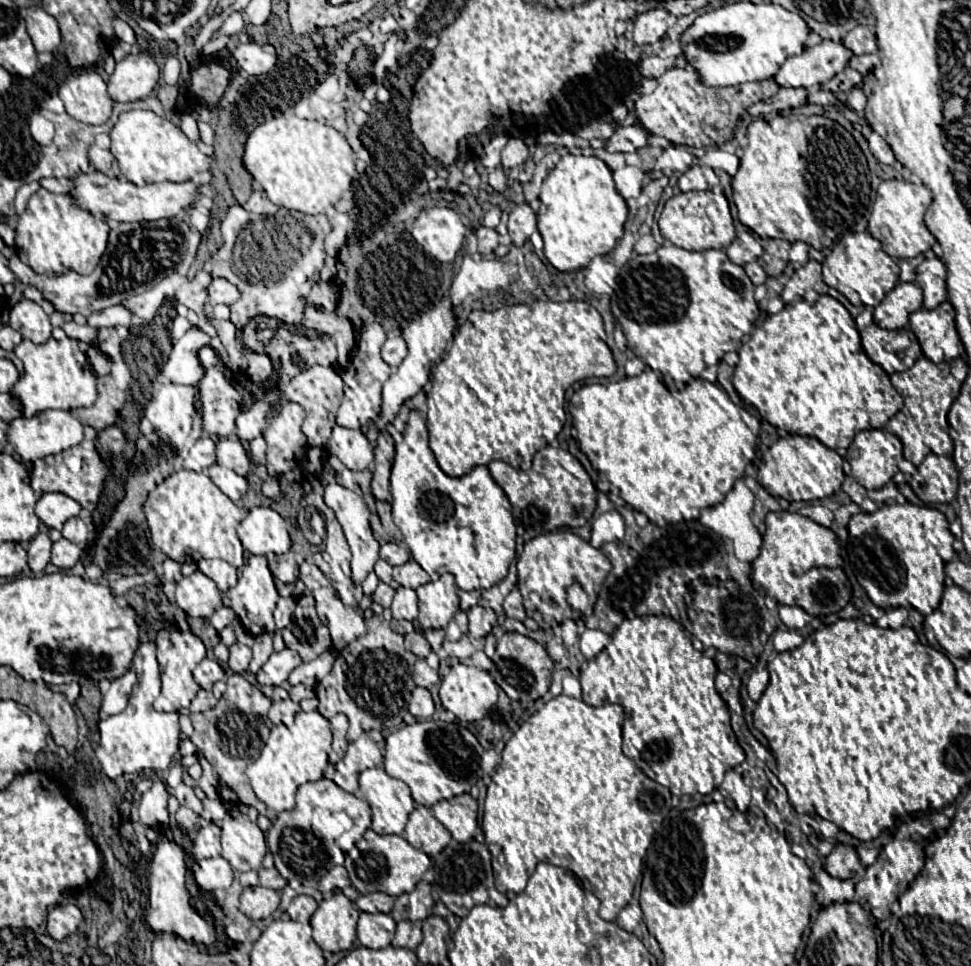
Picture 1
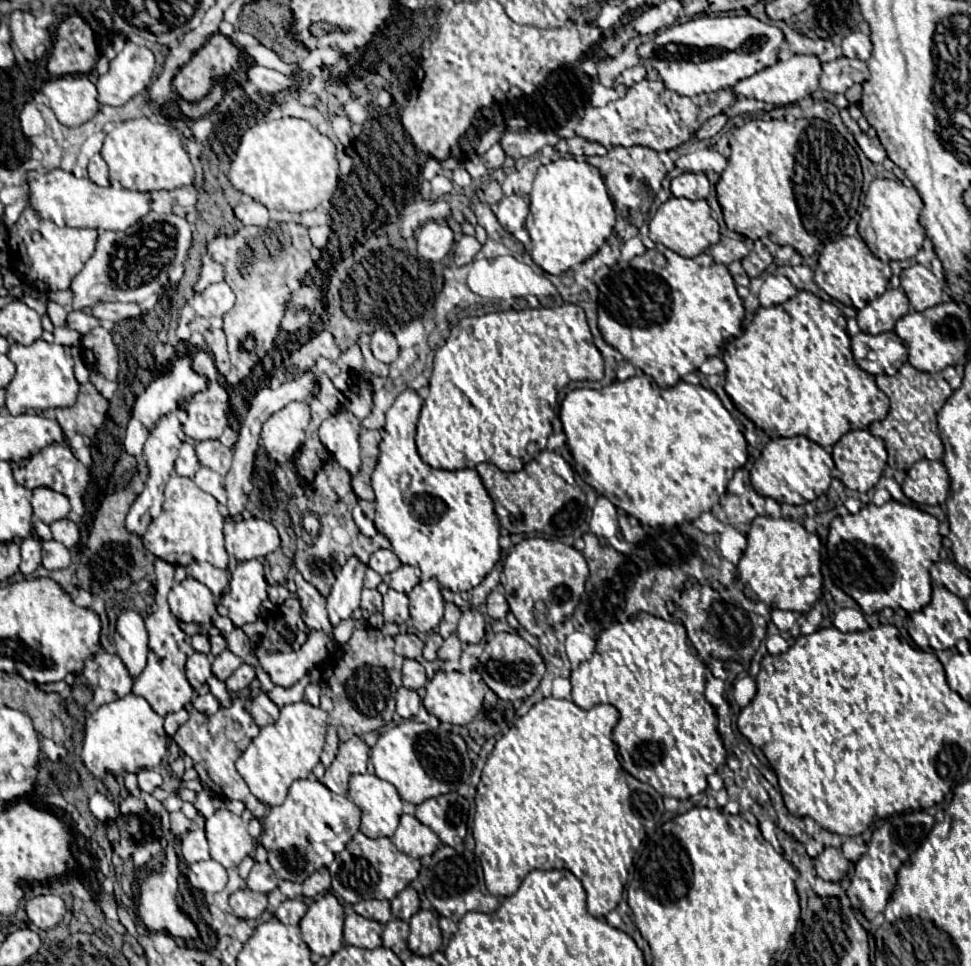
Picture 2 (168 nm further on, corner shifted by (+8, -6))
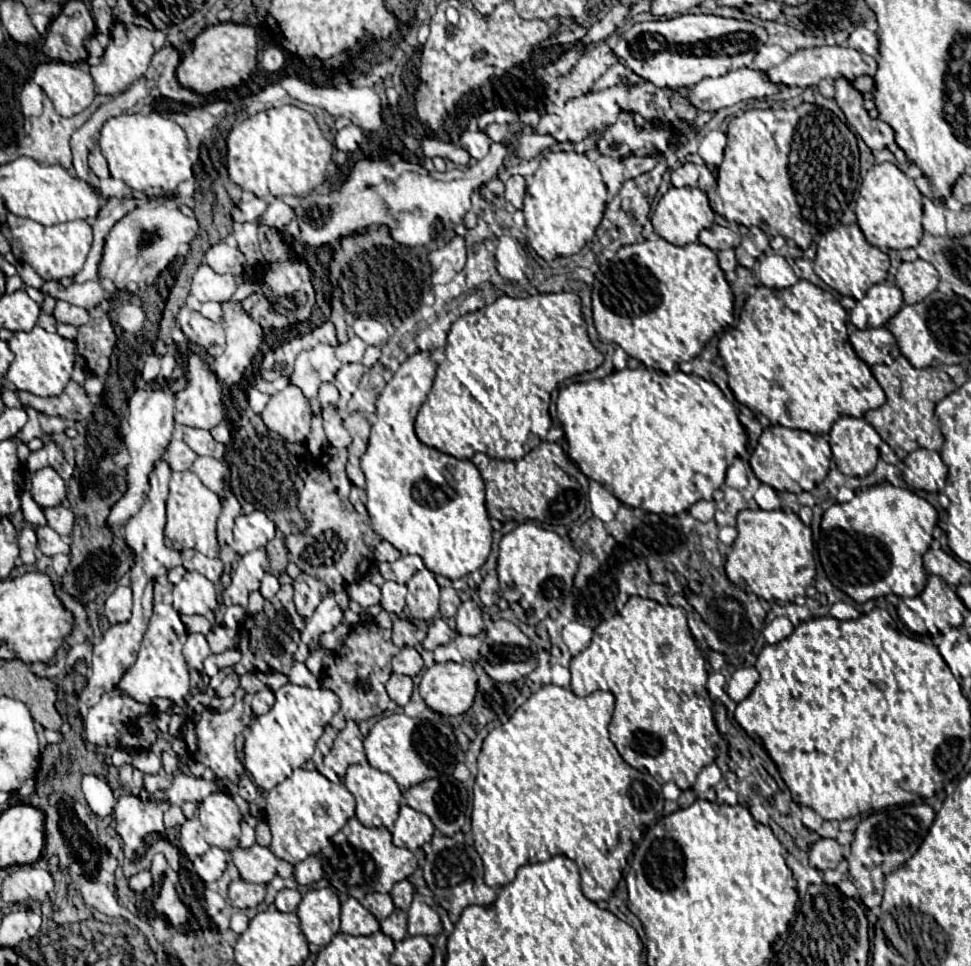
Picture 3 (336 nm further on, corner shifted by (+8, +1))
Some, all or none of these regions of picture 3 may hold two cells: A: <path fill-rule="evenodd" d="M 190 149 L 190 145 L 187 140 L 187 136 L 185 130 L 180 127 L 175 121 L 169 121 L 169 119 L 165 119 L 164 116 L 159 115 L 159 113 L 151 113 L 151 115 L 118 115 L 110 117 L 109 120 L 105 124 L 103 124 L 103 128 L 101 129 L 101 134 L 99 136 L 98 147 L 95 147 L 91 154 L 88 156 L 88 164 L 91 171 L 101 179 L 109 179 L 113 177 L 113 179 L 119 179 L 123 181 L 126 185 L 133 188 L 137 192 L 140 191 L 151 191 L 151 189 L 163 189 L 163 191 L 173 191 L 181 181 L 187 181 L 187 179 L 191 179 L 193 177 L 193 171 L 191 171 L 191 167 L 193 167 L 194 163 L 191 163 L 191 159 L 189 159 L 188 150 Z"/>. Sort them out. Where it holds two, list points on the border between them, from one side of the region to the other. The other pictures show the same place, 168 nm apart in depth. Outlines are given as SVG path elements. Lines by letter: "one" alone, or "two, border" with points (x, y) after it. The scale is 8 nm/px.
A: two, border (98, 145), (100, 153), (106, 160), (110, 175)

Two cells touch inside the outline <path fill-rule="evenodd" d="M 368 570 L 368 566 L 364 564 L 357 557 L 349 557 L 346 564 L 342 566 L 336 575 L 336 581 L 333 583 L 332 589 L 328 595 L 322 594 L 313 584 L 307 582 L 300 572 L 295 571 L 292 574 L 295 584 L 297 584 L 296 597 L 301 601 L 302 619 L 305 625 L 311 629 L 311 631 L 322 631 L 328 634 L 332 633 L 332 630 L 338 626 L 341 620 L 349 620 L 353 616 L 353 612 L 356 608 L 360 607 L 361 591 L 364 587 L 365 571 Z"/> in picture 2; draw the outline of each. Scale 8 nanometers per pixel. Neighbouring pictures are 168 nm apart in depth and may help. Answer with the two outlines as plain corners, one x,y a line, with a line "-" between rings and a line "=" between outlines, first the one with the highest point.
353,556
349,557
346,564
344,564
342,569
337,572
336,581
333,583
330,593
326,595
328,620
330,620
332,629
338,626
341,620
351,619
354,610
360,607
360,596
364,587
365,571
367,570
368,566
366,566
360,559
=
300,572
292,574
297,584
296,597
301,601
302,619
311,631
322,631
332,633
330,620
326,608
326,595
322,594
313,584
307,582

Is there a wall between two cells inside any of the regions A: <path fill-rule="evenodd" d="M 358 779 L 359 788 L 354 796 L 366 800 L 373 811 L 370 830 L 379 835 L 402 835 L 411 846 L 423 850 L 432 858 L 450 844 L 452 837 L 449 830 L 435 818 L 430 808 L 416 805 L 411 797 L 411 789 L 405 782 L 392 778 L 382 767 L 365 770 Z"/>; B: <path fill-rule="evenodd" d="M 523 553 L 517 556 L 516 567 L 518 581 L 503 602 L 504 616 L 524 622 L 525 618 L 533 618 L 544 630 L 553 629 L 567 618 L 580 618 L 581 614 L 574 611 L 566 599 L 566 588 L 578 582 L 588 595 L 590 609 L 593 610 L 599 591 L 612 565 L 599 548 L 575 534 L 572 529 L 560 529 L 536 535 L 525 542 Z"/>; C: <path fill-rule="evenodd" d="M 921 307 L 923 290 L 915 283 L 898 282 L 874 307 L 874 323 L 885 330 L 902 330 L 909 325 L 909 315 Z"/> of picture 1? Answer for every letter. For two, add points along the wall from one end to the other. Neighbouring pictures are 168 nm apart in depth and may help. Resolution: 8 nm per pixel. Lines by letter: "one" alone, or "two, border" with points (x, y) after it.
A: two, border (416, 805), (408, 814), (402, 835)
B: two, border (517, 586), (522, 601), (527, 616)
C: one

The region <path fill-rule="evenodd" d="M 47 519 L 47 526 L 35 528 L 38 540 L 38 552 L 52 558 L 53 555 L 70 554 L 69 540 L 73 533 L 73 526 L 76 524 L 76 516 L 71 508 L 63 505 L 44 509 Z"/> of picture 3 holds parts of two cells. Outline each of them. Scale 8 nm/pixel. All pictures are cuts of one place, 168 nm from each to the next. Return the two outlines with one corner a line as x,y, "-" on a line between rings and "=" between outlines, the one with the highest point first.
58,505
57,507
44,509
44,514
47,519
47,526
69,540
71,533
73,533
73,526
76,524
76,516
73,515
71,508
=
41,526
35,528
35,534
38,540
38,552
45,554
46,556
52,558
53,555
59,554
70,554
70,543
56,533
54,529
49,526

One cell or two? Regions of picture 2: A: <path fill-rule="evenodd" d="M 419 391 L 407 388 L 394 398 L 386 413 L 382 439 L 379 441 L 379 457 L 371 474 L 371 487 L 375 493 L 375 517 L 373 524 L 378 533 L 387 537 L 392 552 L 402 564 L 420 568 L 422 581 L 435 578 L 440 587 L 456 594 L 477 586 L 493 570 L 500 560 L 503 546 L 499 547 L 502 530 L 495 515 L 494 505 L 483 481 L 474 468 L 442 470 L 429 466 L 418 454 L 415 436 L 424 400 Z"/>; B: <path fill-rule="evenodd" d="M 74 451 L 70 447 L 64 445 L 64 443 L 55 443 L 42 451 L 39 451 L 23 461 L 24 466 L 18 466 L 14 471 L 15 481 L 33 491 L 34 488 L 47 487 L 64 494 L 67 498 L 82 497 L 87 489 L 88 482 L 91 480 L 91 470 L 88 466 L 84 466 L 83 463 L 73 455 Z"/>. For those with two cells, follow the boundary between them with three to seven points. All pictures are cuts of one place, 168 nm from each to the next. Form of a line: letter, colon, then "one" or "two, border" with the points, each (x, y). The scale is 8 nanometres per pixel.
A: one
B: one

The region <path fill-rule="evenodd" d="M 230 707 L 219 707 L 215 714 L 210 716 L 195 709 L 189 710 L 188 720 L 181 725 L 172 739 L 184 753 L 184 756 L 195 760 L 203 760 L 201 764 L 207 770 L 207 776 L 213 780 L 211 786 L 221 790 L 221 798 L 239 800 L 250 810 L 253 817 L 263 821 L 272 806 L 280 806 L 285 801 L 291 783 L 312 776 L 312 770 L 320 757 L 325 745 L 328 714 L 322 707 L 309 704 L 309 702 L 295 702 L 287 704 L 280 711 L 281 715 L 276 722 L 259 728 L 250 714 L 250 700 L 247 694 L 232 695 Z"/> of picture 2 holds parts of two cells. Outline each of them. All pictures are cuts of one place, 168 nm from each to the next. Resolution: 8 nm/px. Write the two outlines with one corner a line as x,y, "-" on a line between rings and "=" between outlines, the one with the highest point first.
247,694
232,695
232,705
230,707
219,707
215,714
210,716
200,713
195,709
189,710
188,720
181,725
172,739
184,753
184,756
195,760
203,760
201,764
207,770
207,776
213,780
211,786
221,790
221,798
231,798
230,800
239,800
245,804
246,809
250,810
253,817
263,821
264,816
268,814
268,805
263,804
255,795
250,792
245,780
237,772
235,761
243,753
251,740
258,736
259,726
255,724
250,714
250,700
=
309,702
287,704
281,709
276,722
263,726
258,736
251,740
243,751
235,766
239,775
245,780
253,795
263,804
280,806
285,801
291,783
312,776
312,770
320,757
325,745
328,714
322,707

